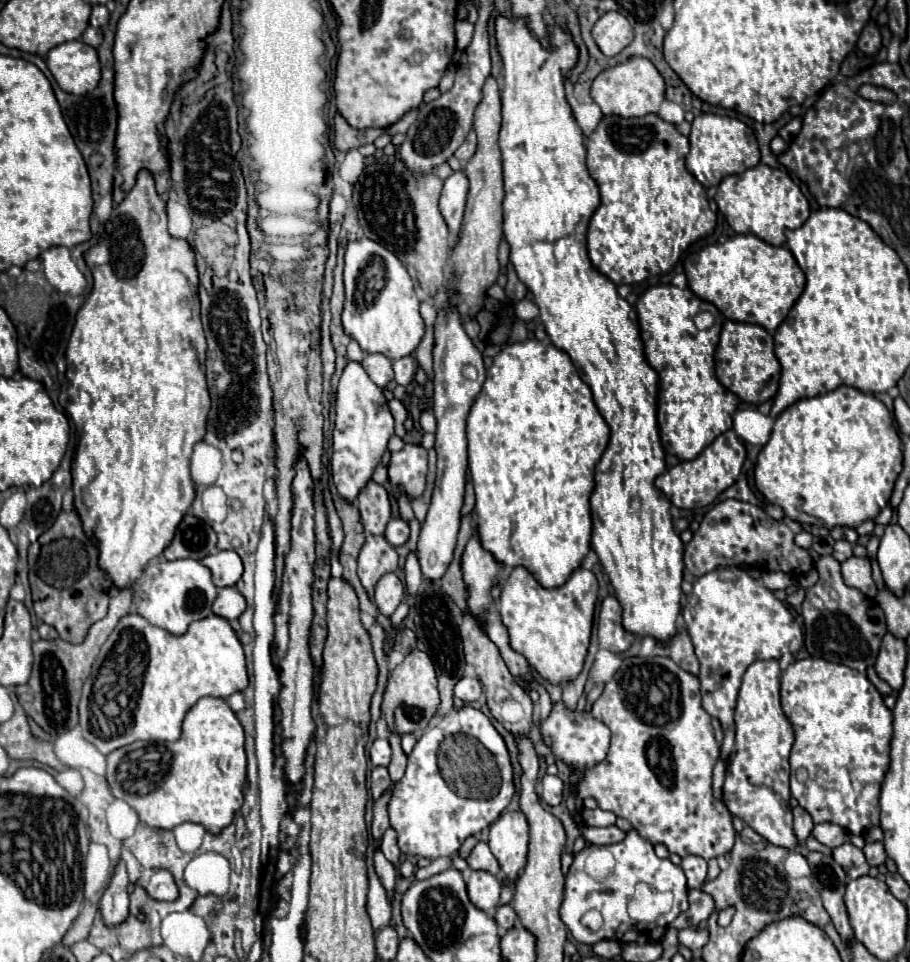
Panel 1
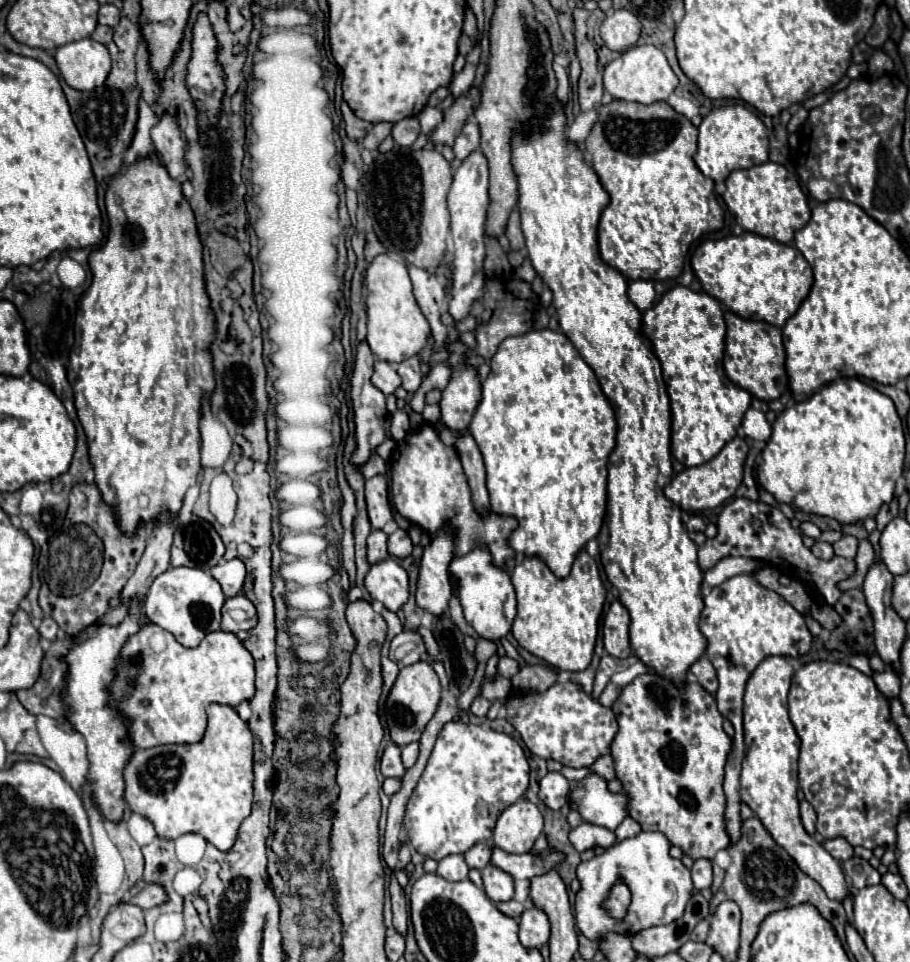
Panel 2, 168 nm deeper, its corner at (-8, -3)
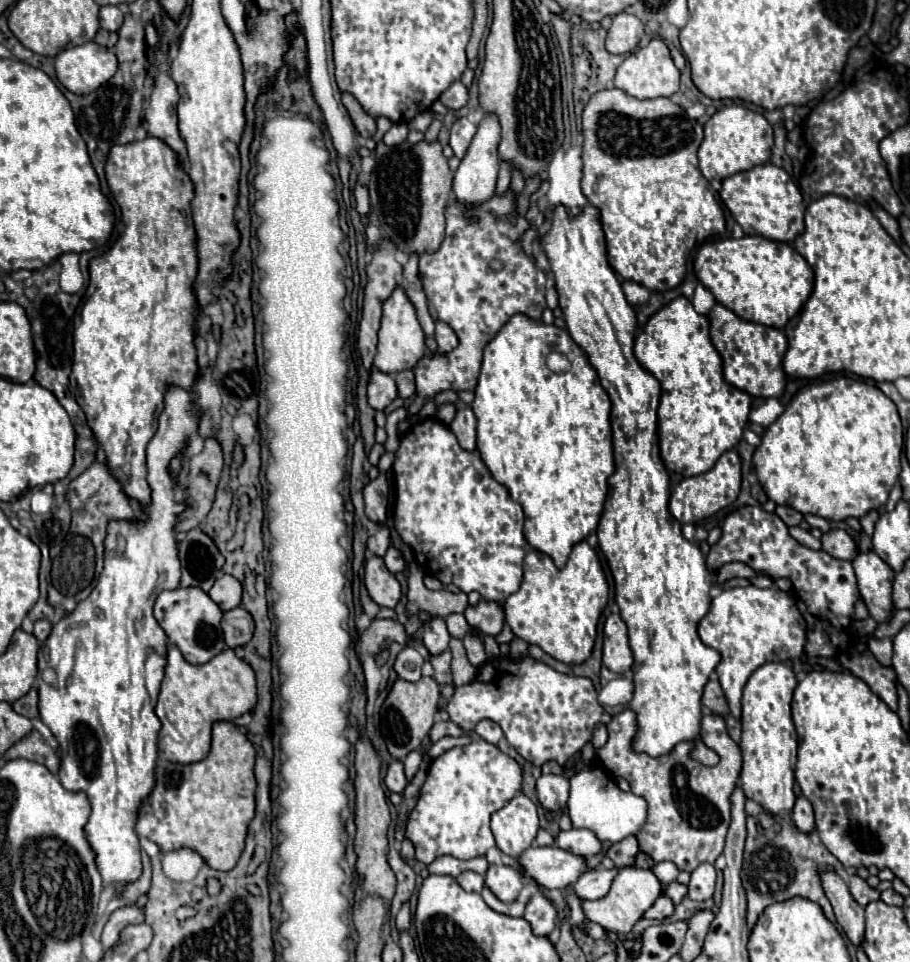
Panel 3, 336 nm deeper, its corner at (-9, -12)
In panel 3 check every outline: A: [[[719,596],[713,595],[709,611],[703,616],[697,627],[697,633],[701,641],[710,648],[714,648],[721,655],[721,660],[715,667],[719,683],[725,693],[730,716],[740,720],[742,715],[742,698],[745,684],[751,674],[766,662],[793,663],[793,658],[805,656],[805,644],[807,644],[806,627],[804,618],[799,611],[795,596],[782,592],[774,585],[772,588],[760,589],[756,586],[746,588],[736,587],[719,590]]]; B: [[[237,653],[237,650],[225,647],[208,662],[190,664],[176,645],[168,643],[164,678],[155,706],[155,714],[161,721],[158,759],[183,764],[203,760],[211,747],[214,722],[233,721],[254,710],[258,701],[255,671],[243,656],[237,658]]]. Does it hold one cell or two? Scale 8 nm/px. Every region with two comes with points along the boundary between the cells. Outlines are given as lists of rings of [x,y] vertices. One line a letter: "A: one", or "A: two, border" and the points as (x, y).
A: one
B: one

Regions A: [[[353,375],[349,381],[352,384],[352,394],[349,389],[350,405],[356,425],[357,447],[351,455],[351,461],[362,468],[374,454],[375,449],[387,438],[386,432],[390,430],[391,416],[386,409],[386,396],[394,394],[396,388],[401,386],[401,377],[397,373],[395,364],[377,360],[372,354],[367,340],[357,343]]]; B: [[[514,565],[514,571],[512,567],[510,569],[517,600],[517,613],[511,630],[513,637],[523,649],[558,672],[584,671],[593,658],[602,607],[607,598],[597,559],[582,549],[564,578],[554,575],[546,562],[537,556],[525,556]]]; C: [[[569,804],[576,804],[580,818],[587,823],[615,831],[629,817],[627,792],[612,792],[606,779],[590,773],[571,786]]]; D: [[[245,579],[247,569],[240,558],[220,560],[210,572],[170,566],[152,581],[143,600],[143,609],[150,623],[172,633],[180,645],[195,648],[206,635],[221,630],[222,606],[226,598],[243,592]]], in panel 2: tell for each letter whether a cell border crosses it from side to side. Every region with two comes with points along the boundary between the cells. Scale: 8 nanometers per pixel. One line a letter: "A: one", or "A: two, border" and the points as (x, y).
A: two, border (376, 359), (372, 365), (371, 384), (385, 396)
B: one
C: one
D: two, border (210, 572), (209, 574), (219, 584), (221, 591), (227, 597)

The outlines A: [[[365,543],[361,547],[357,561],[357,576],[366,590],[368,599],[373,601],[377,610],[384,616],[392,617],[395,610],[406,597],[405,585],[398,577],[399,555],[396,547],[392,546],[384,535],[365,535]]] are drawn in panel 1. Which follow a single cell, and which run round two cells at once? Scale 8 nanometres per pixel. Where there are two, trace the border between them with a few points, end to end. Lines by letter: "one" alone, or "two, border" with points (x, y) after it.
A: two, border (396, 573), (388, 572), (375, 584), (373, 601)

